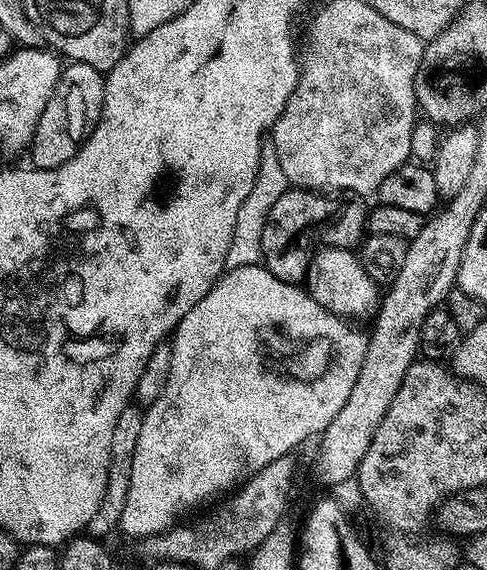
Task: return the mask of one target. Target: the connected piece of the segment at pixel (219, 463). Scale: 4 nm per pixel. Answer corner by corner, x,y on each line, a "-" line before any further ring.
264,264
235,267
224,273
183,315
183,319
171,334
171,376
167,378
167,387
163,387
163,395
155,399
155,403
144,410
143,427
139,427
139,443
135,447
135,459
131,459
131,487
127,487
127,503
123,503
123,515
119,526
120,532
129,537
144,539
166,533
182,520
185,509
193,509
212,497
220,498
254,477
267,463
273,463
280,457
288,457
296,445
304,443
308,437
316,438
339,415
343,403
347,403
347,395
351,395
351,387
355,387
355,379
359,379
359,367
363,363
363,355
367,355
369,339
366,330
356,329
356,324
346,318
319,307
315,299
300,284
279,279

